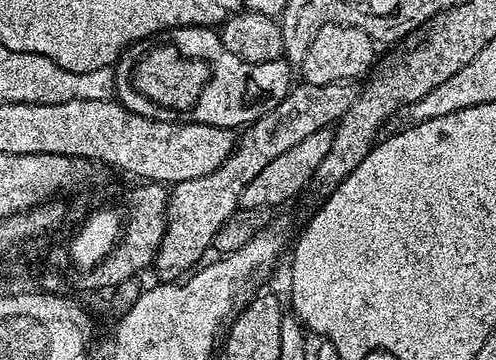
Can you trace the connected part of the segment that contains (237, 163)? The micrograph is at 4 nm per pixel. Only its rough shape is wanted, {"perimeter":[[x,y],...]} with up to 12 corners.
{"perimeter":[[295,84],[216,171],[177,182],[152,266],[185,278],[244,187],[337,125],[359,90]]}

